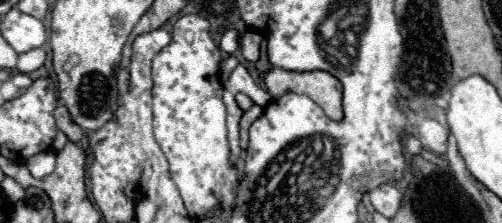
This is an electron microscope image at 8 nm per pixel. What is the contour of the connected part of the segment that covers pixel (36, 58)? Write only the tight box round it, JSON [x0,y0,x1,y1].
[16,49,46,73]

